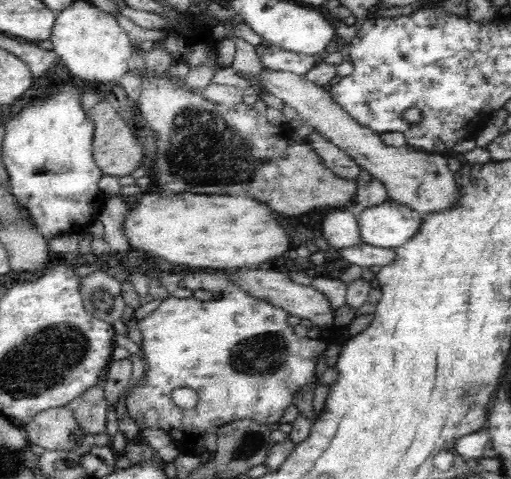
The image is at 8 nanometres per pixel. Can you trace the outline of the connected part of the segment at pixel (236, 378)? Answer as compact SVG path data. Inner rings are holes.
M203 270L184 275L181 287L192 291L207 290L221 296L211 300L169 296L151 314L138 321L142 334L139 350L145 356L148 370L137 386L129 391L125 404L139 430L144 428L141 432L149 433L152 426L161 428L171 436L180 451L193 452L204 459L210 459L217 450L216 432L228 422L245 418L265 425L279 422L287 406L291 406L295 392L316 379L316 357L323 354L327 344L318 338L295 335L293 327L287 323L289 311L275 306L267 299L251 295L238 286L232 276L225 278L223 270ZM185 387L197 391L199 402L193 410L179 408L171 399L171 392L175 388Z

